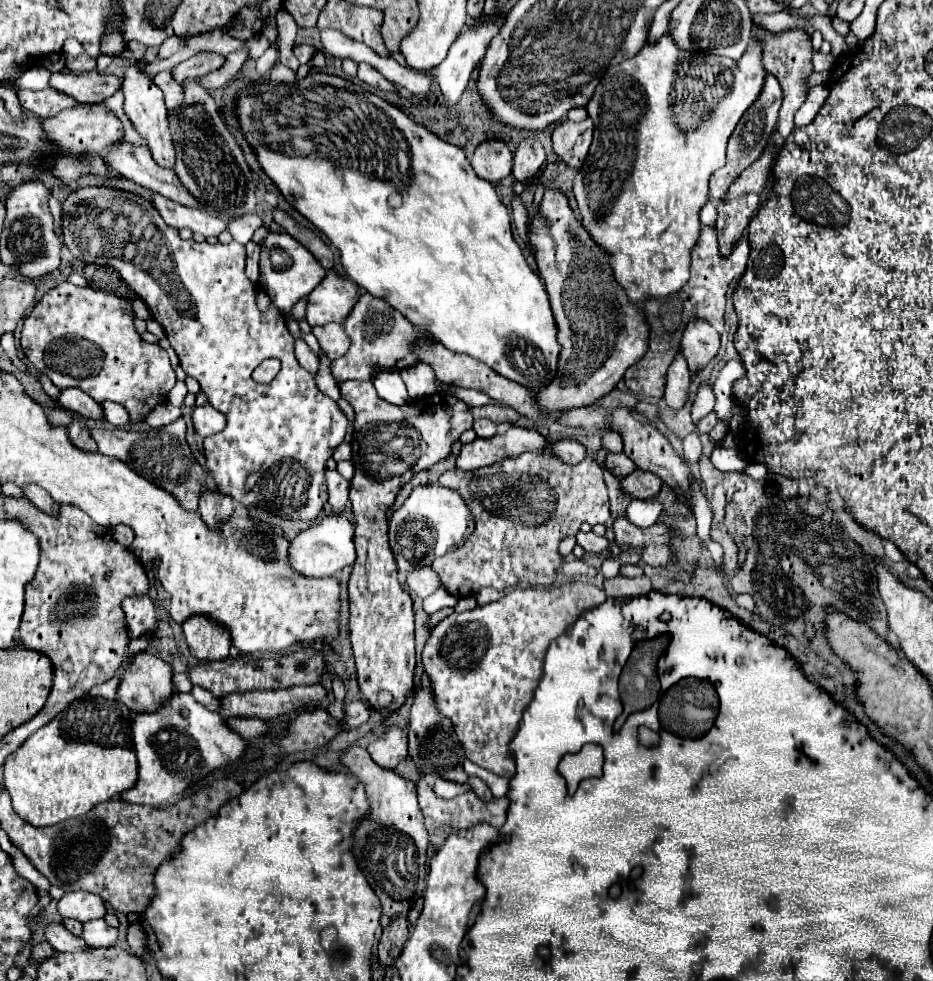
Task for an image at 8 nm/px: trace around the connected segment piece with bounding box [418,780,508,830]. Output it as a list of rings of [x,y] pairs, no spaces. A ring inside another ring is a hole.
[[[424,780],[418,782],[418,804],[424,814],[430,814],[434,820],[444,822],[456,830],[470,828],[480,822],[488,822],[500,830],[506,822],[506,810],[508,810],[506,796],[484,802],[470,790],[452,800],[444,800],[436,796],[434,790]]]

